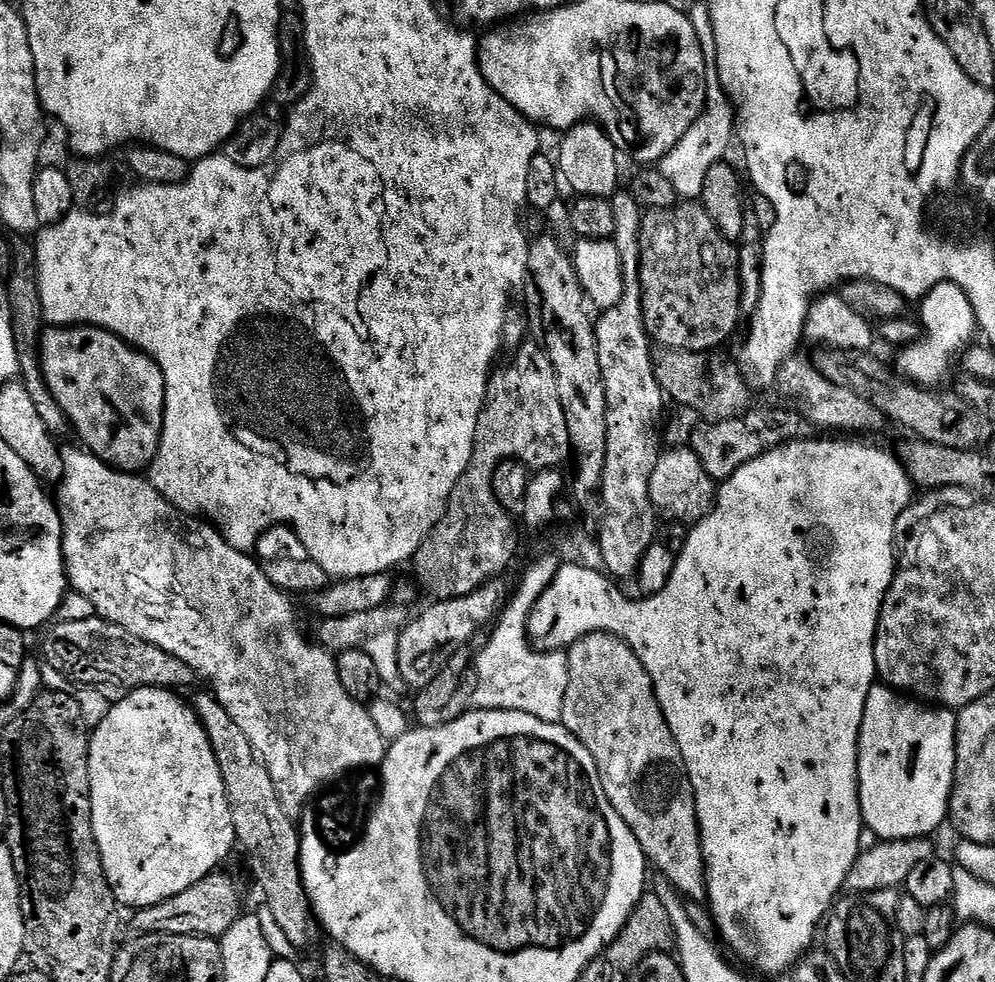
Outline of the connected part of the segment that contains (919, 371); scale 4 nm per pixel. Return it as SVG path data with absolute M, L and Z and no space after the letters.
M953 284L934 286L923 297L920 306L918 320L926 329L926 335L916 343L907 345L899 353L901 356L898 368L907 379L921 386L933 386L932 384L942 383L951 374L956 355L969 347L967 344L971 342L972 335L977 335L978 323L970 298L966 298L964 291Z

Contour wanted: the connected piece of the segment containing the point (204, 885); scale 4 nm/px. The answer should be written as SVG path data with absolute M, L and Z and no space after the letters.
M217 870L202 878L190 890L182 890L182 894L174 894L174 898L158 902L154 906L146 906L135 913L132 928L136 932L152 932L151 934L167 934L169 936L199 936L201 938L219 938L234 926L234 922L242 915L240 908L240 888L228 876L223 876L223 871Z

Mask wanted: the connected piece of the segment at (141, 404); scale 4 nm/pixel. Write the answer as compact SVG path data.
M48 326L45 327L44 335L40 337L40 369L44 371L46 386L50 386L50 394L54 394L54 402L58 402L58 406L62 406L62 410L68 415L71 431L80 435L79 443L87 451L93 452L103 464L108 464L111 468L119 468L121 472L140 474L151 469L152 460L160 449L160 435L164 429L164 379L162 370L145 352L133 348L131 344L127 344L122 338L118 338L113 332L108 332L104 328Z

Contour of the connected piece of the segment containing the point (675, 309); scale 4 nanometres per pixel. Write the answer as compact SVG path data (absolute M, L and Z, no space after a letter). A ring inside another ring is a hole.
M684 202L674 208L667 208L661 212L649 211L644 218L644 229L640 232L640 285L644 291L644 325L648 327L648 335L661 349L677 348L679 352L711 353L711 348L724 344L736 332L740 324L740 304L742 305L742 291L740 288L740 254L737 245L728 240L714 226L714 218L706 214L703 206L696 202Z

